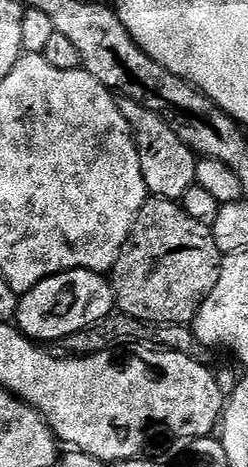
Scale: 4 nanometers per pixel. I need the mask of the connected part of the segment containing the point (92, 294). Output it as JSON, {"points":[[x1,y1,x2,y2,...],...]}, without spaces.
{"points":[[66,270,38,282,18,300,16,325,39,344,61,343,68,336,94,326,115,313,114,287,96,270]]}

